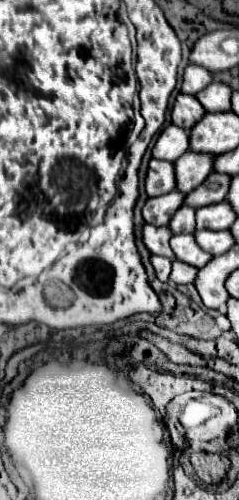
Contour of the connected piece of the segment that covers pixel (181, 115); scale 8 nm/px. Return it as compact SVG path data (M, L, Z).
M183 93L177 95L175 105L171 109L173 125L189 131L197 121L201 121L203 115L205 115L205 109L199 105L199 101L195 101L193 95L183 95Z

